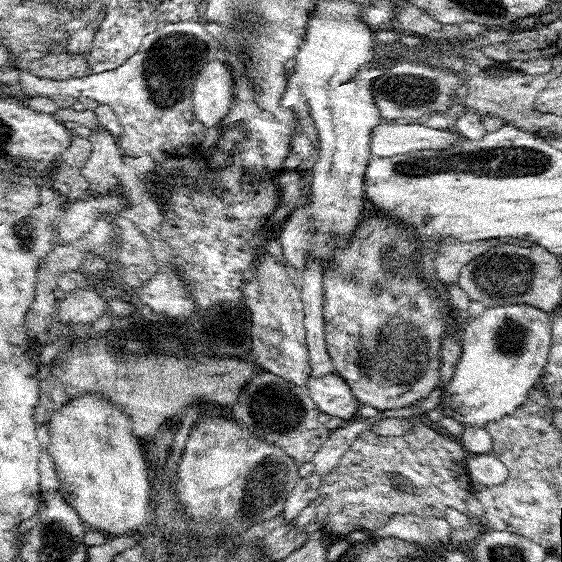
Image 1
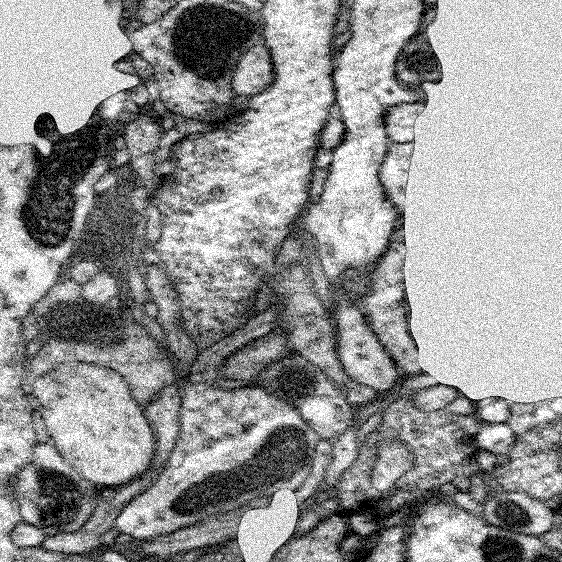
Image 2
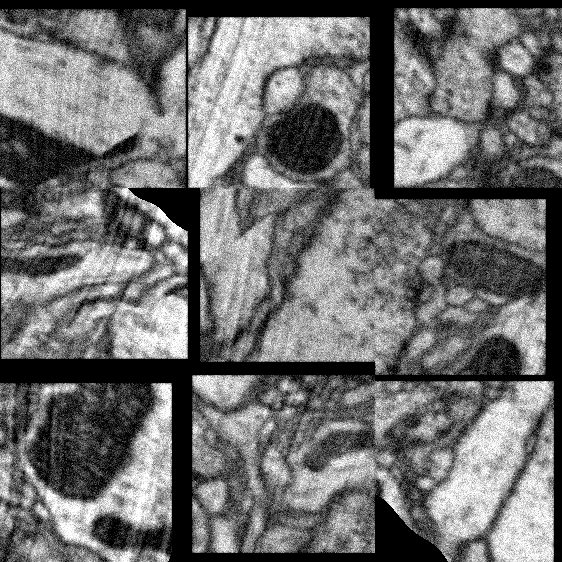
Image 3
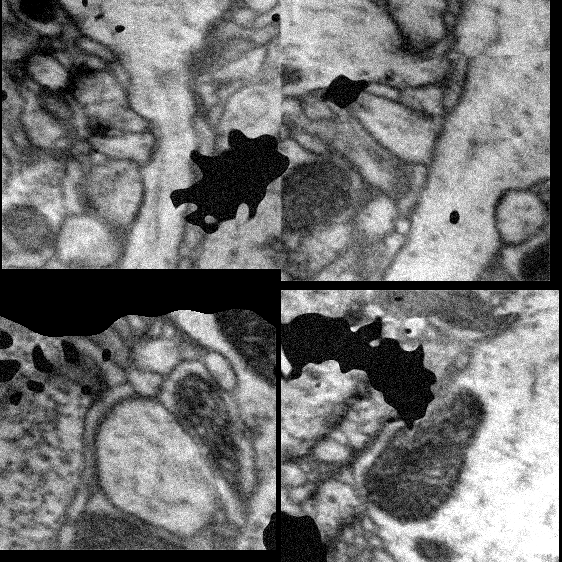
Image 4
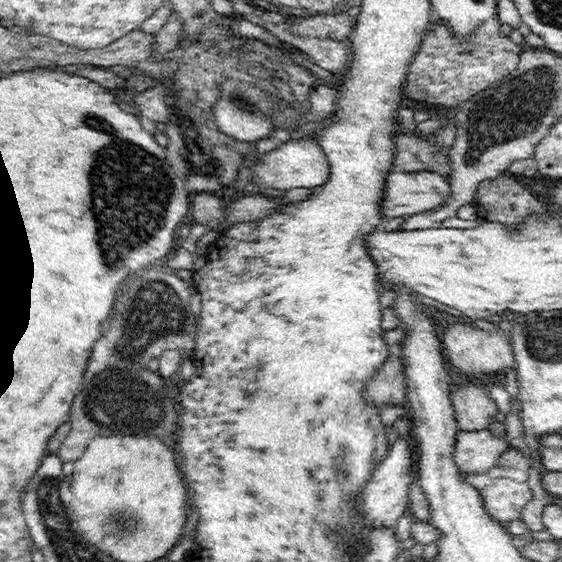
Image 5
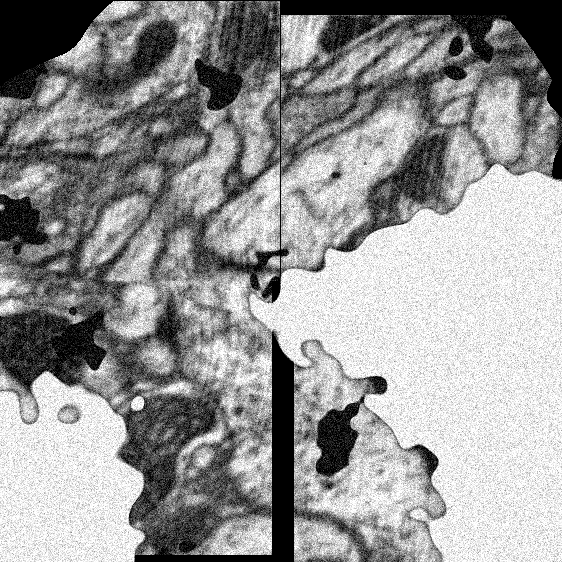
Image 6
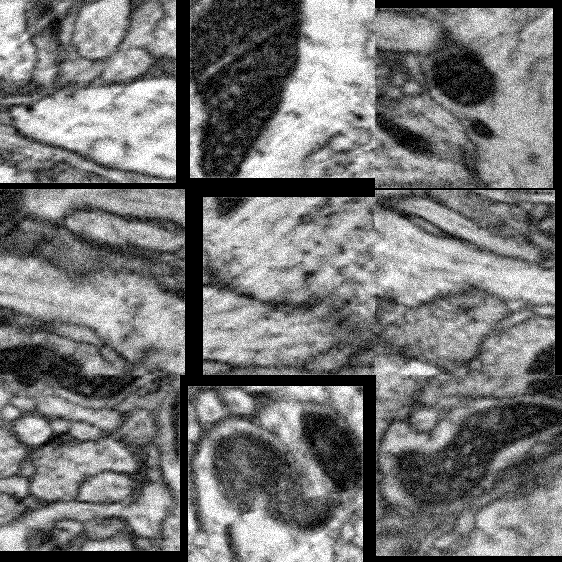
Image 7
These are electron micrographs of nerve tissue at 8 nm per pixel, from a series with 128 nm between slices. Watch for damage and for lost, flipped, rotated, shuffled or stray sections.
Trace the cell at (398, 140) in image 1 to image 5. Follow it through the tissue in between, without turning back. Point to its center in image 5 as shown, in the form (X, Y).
(405, 195)

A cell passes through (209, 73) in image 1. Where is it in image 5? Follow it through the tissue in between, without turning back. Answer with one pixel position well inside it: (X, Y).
(301, 165)

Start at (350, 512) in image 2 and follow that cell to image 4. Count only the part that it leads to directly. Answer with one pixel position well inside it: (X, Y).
(95, 89)

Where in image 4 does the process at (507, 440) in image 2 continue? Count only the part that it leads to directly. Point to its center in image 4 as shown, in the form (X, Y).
(44, 70)

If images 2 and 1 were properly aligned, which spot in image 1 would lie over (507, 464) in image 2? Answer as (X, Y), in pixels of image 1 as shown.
(497, 501)

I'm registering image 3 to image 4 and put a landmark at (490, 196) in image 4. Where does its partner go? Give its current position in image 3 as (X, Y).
(265, 63)

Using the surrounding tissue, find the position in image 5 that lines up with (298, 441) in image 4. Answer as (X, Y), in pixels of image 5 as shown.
(242, 222)

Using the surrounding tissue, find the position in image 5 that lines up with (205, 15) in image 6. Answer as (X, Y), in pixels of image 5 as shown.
(506, 66)

